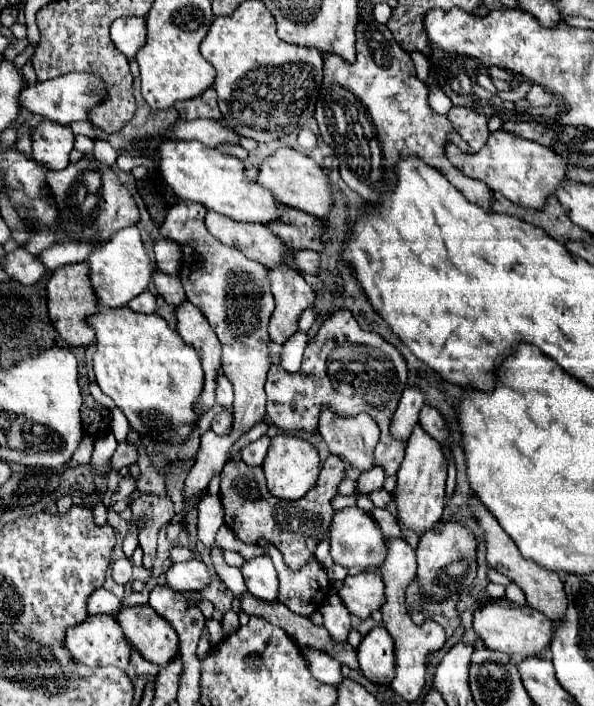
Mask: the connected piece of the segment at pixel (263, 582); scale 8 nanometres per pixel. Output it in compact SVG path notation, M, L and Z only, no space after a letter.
M258 556L248 560L242 568L248 592L268 604L278 602L278 574L268 556Z

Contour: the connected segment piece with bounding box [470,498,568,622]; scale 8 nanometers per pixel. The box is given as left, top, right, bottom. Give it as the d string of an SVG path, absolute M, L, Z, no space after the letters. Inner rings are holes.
M470 498L470 506L476 514L476 518L480 520L480 526L484 528L486 532L486 558L488 558L488 564L502 572L504 576L508 576L514 584L518 584L522 588L522 592L526 594L526 602L530 608L536 608L540 610L542 614L546 614L548 618L552 618L554 622L560 622L564 618L564 612L566 612L566 592L564 592L564 584L560 580L560 576L548 568L542 568L540 564L536 564L534 560L526 560L522 558L522 554L518 552L516 544L512 538L508 538L508 534L502 530L502 526L498 524L498 520L476 500L476 498Z

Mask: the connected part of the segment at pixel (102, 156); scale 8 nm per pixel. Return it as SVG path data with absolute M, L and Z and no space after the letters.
M96 138L96 140L94 140L94 158L96 158L98 162L102 162L104 166L114 168L116 158L118 158L118 152L116 152L106 140Z

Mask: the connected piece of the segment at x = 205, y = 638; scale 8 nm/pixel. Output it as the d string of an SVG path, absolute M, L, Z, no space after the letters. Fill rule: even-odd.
M204 626L198 643L198 660L204 662L204 658L208 656L208 652L210 652L210 636L206 626Z

